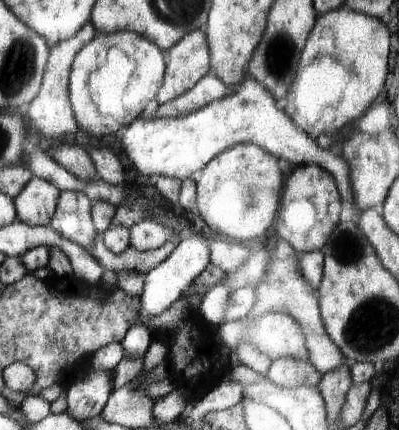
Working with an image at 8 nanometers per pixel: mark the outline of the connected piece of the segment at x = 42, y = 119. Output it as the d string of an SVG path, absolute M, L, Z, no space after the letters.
M91 18L73 39L64 40L64 42L56 44L56 47L50 52L48 67L45 69L44 82L41 84L40 94L27 109L23 110L28 115L28 118L30 118L30 126L32 126L36 132L40 132L42 136L54 140L54 138L62 138L62 136L68 136L68 134L76 134L76 132L78 132L78 124L76 124L76 120L74 120L72 102L69 98L69 80L72 76L72 60L74 60L80 48L89 44L90 40L93 40L97 34L97 28L92 23Z

